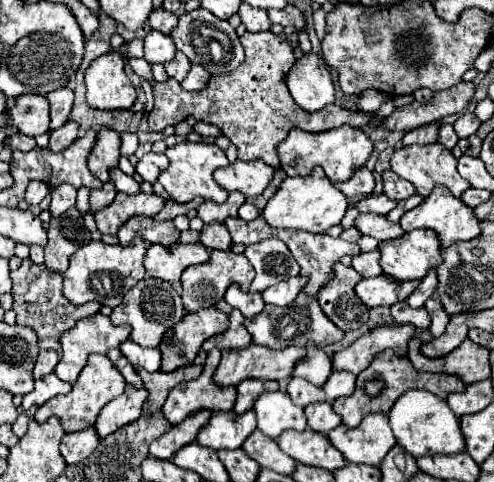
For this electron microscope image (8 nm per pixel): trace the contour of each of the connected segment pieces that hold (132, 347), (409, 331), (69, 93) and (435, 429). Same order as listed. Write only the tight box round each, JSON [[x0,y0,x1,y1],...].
[[120,339,160,371],[332,323,416,375],[46,87,74,131],[388,391,464,457]]

